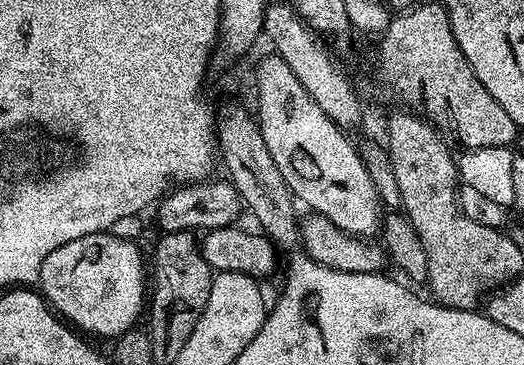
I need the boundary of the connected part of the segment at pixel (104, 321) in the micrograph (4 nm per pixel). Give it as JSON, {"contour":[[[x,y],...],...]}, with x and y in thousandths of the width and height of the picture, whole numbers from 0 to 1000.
{"contour":[[[212,633],[141,655],[88,699],[73,773],[74,800],[147,904],[227,926],[265,882],[260,877],[267,868],[267,844],[279,836],[279,704],[275,715],[263,674],[258,658],[225,652]]]}

